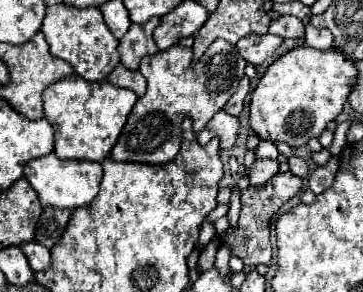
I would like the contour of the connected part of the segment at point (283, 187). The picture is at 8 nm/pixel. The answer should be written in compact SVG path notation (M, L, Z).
M276 174L272 176L264 186L256 188L250 186L242 192L242 210L238 218L238 226L228 230L224 234L224 242L230 246L232 256L238 256L246 266L256 266L256 264L270 264L272 256L272 246L270 246L270 218L280 210L280 206L296 196L302 190L302 180L296 178L294 174Z

